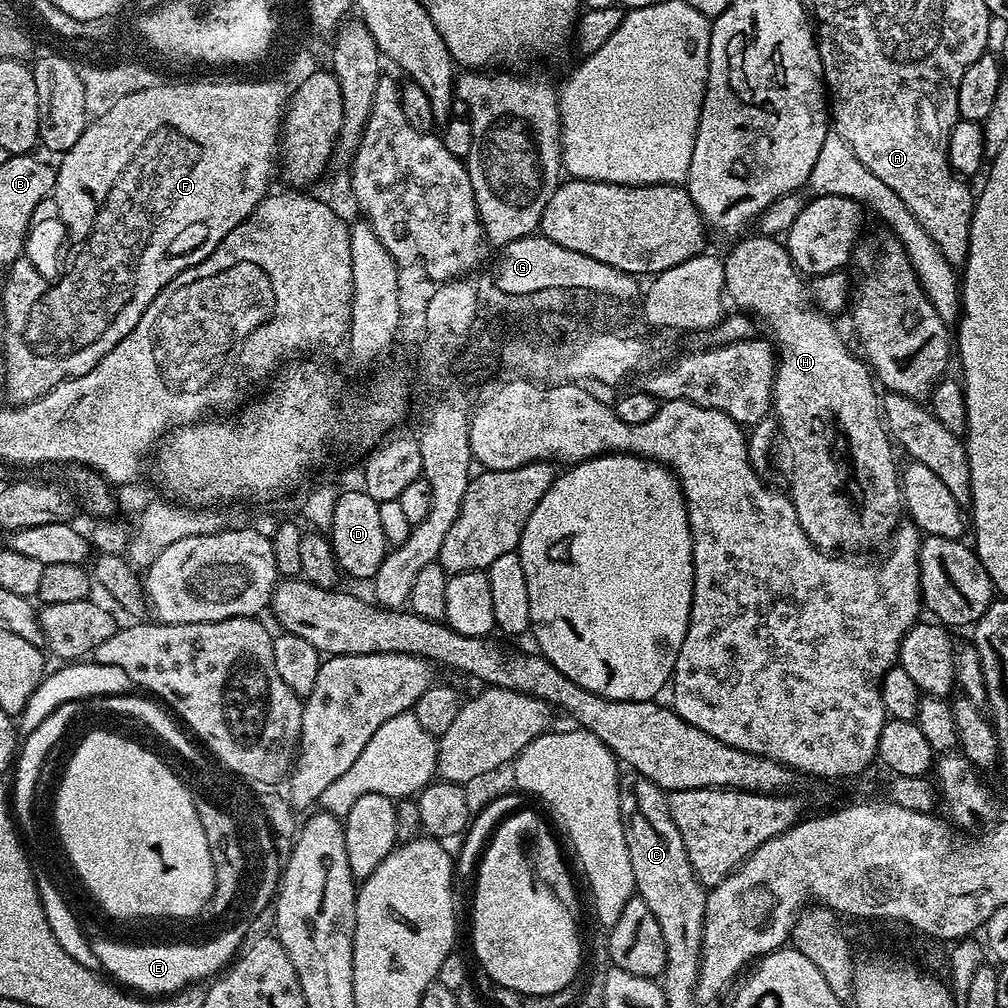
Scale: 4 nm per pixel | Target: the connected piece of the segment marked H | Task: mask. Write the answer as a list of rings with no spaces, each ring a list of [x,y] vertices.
[[[759,234],[751,235],[737,239],[733,243],[737,244],[729,250],[728,256],[723,257],[724,292],[729,301],[732,299],[740,307],[737,309],[741,313],[755,318],[759,323],[761,320],[768,327],[767,335],[778,353],[776,377],[772,379],[772,408],[782,444],[788,447],[788,464],[792,467],[788,472],[788,484],[792,487],[790,495],[794,510],[798,514],[798,522],[816,547],[828,550],[826,538],[830,536],[830,510],[834,510],[834,488],[836,484],[840,484],[838,472],[830,458],[830,446],[834,446],[834,436],[848,430],[850,448],[854,448],[854,468],[860,480],[860,490],[864,490],[866,494],[864,512],[866,518],[868,514],[870,518],[874,514],[872,534],[880,536],[886,530],[895,532],[902,516],[900,477],[898,464],[896,468],[896,460],[892,454],[894,444],[882,419],[882,400],[879,395],[876,397],[878,388],[874,383],[873,373],[863,359],[858,356],[856,358],[844,345],[836,333],[835,326],[828,321],[831,319],[810,303],[806,295],[805,281],[793,266],[787,247],[779,239]]]

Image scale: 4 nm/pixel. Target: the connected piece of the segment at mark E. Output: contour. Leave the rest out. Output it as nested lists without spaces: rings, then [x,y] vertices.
[[[242,920],[214,940],[202,944],[131,944],[124,940],[121,946],[100,942],[93,950],[101,969],[108,972],[106,974],[113,981],[118,980],[119,985],[141,995],[160,998],[183,991],[188,985],[223,971],[239,953],[249,934],[248,924]]]

